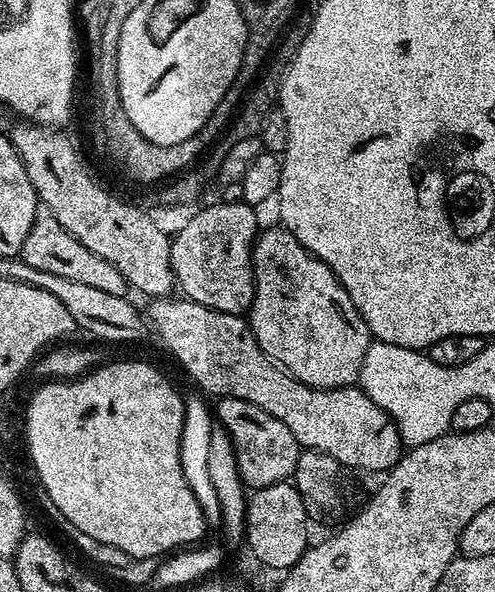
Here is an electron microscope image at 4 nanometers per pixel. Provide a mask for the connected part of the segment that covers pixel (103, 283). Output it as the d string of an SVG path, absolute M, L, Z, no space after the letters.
M38 205L35 212L35 224L31 224L31 232L27 232L27 240L23 240L20 261L31 264L31 268L39 268L39 272L51 272L54 276L63 276L66 280L75 280L79 284L88 284L91 288L100 288L103 292L111 292L111 296L126 297L131 287L123 272L115 268L115 264L107 264L103 256L95 256L95 252L83 248L55 216L51 216L51 208Z

